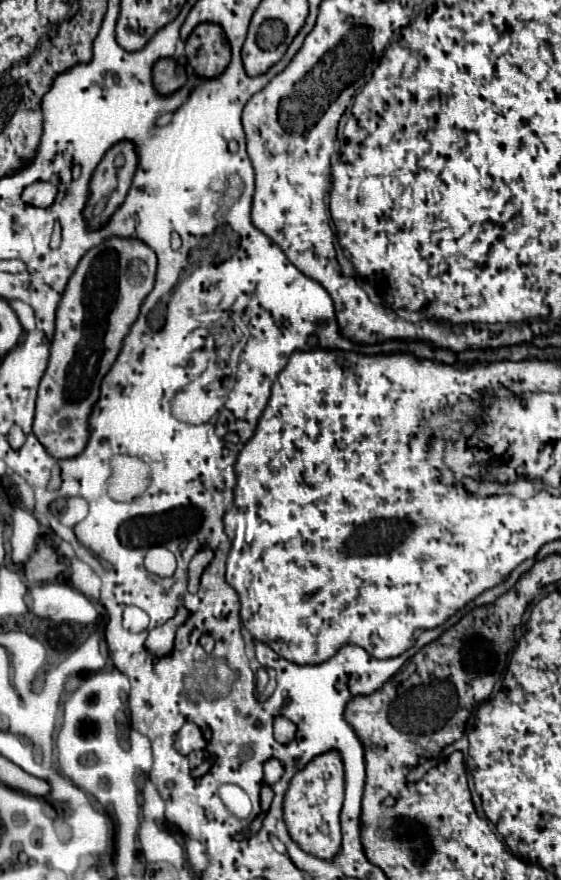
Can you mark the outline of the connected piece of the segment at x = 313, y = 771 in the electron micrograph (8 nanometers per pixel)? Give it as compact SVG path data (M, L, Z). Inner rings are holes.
M328 750L312 758L294 774L284 796L284 822L290 838L308 854L330 860L340 850L340 808L344 800L344 766L338 750Z

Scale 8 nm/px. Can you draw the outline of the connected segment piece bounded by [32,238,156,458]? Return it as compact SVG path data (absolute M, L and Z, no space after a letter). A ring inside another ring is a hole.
M108 238L106 242L102 242L102 246L92 248L80 260L78 268L68 280L68 286L64 290L64 296L56 312L56 334L50 346L50 362L40 382L34 426L32 426L34 436L40 440L40 444L46 448L50 456L72 458L86 448L90 436L88 418L92 414L94 404L100 398L100 382L108 374L116 356L120 354L124 336L130 332L130 326L136 322L142 302L154 288L154 278L156 278L156 254L152 252L152 248L148 248L140 240ZM130 264L134 264L134 272L142 272L142 276L134 278L134 282L130 282L130 276L126 274Z

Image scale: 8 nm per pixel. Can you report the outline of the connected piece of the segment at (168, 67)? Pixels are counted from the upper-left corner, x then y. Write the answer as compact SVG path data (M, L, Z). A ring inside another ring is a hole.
M162 58L152 68L154 88L160 96L170 96L186 84L186 70L172 58Z

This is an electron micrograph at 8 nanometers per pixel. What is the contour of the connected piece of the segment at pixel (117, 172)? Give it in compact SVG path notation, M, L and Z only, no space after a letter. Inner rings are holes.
M118 142L116 146L112 146L106 152L106 156L102 158L102 162L98 164L98 168L92 174L90 194L88 194L88 200L84 206L84 220L86 220L90 230L104 228L108 224L110 216L120 208L120 204L124 202L124 198L130 190L136 166L138 166L138 156L136 156L136 150L130 142Z

